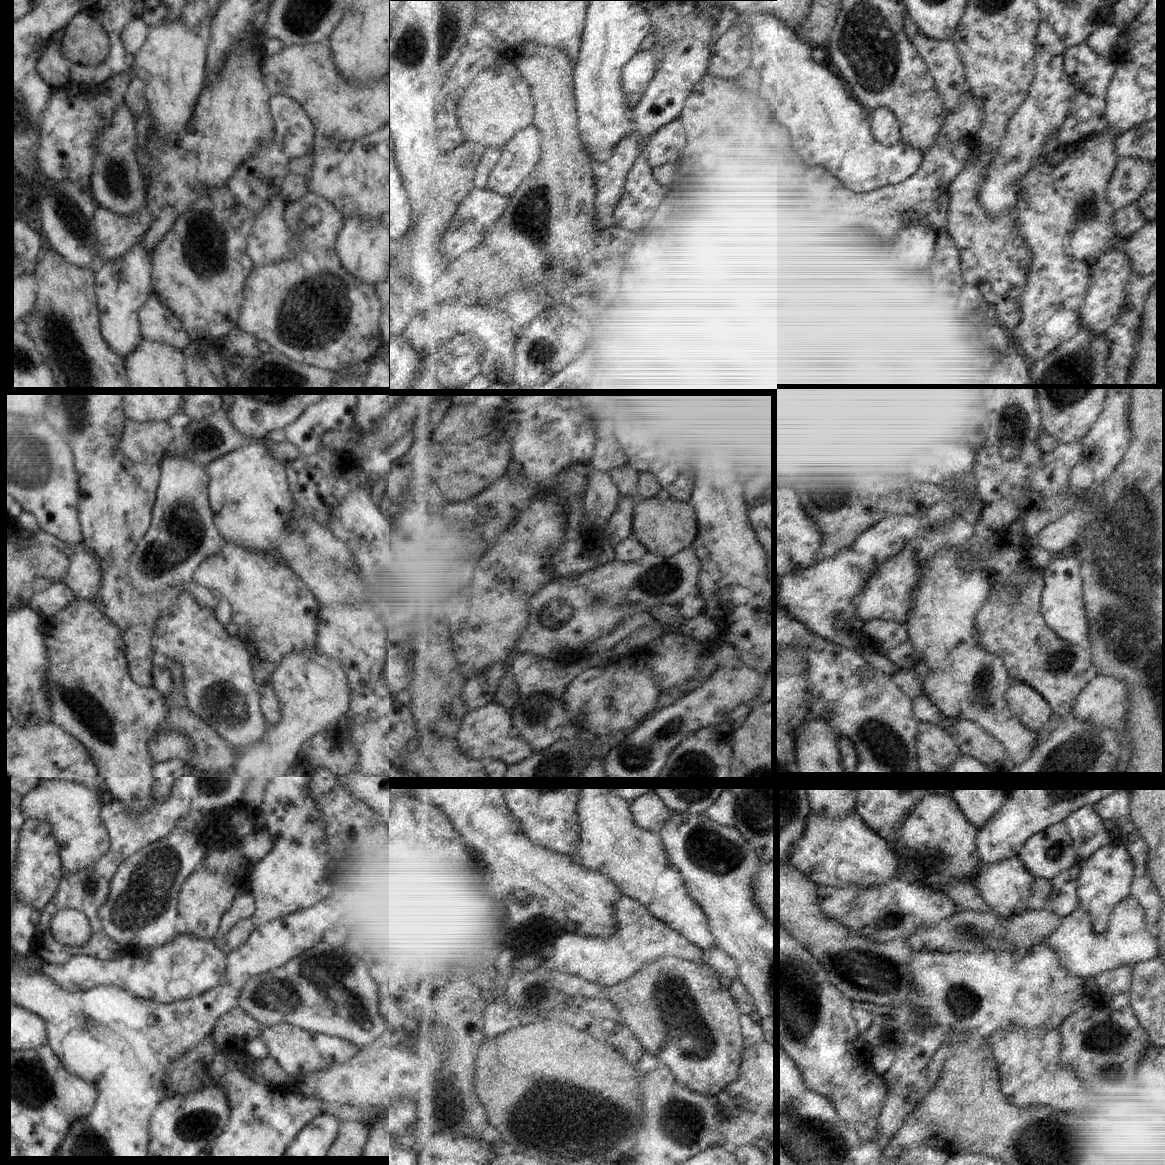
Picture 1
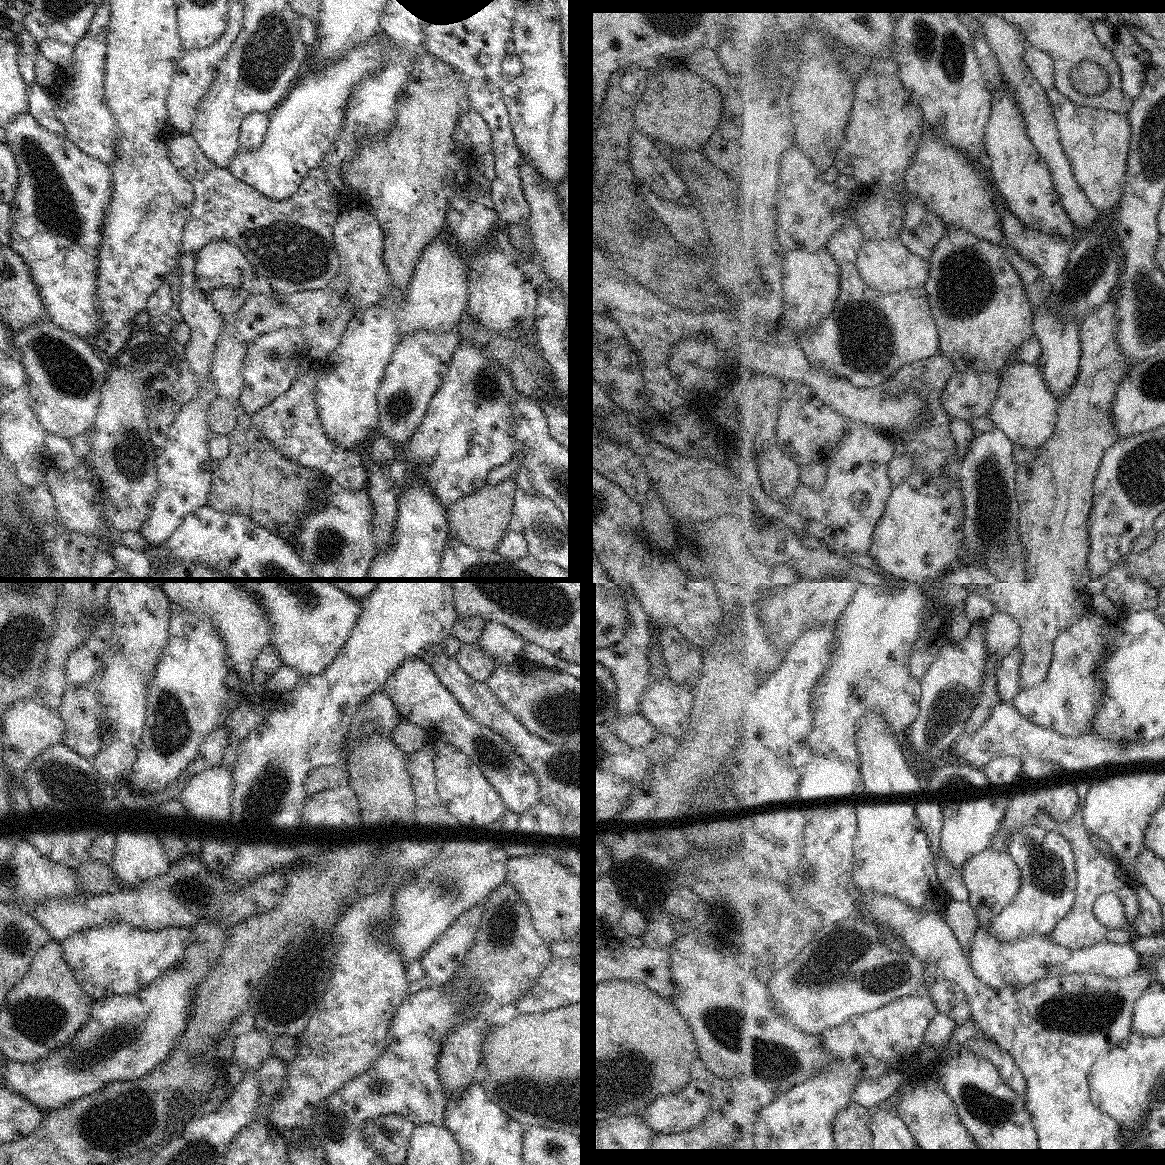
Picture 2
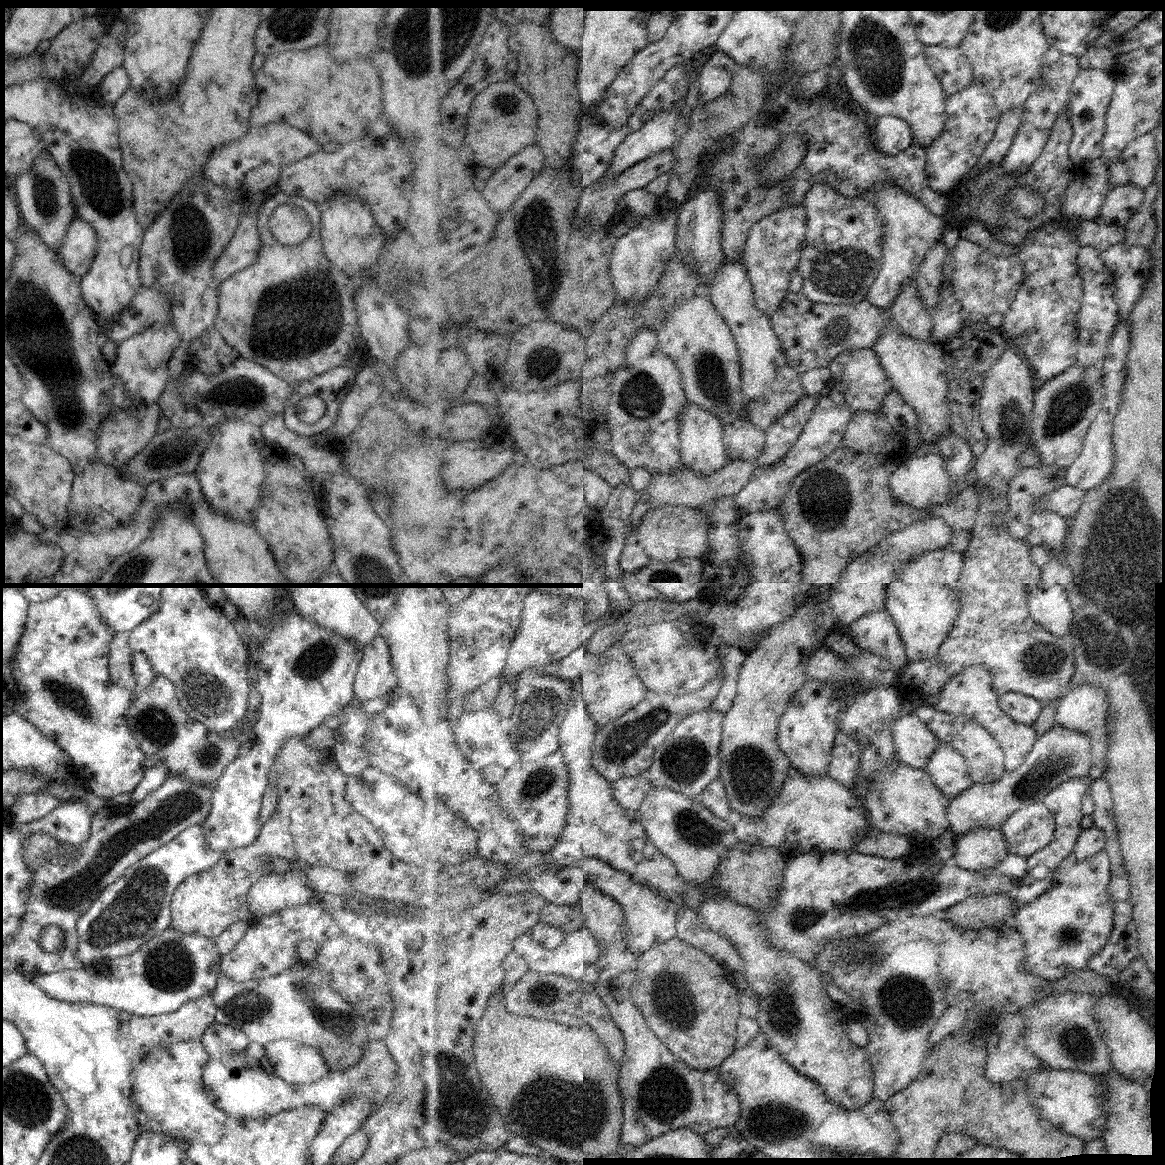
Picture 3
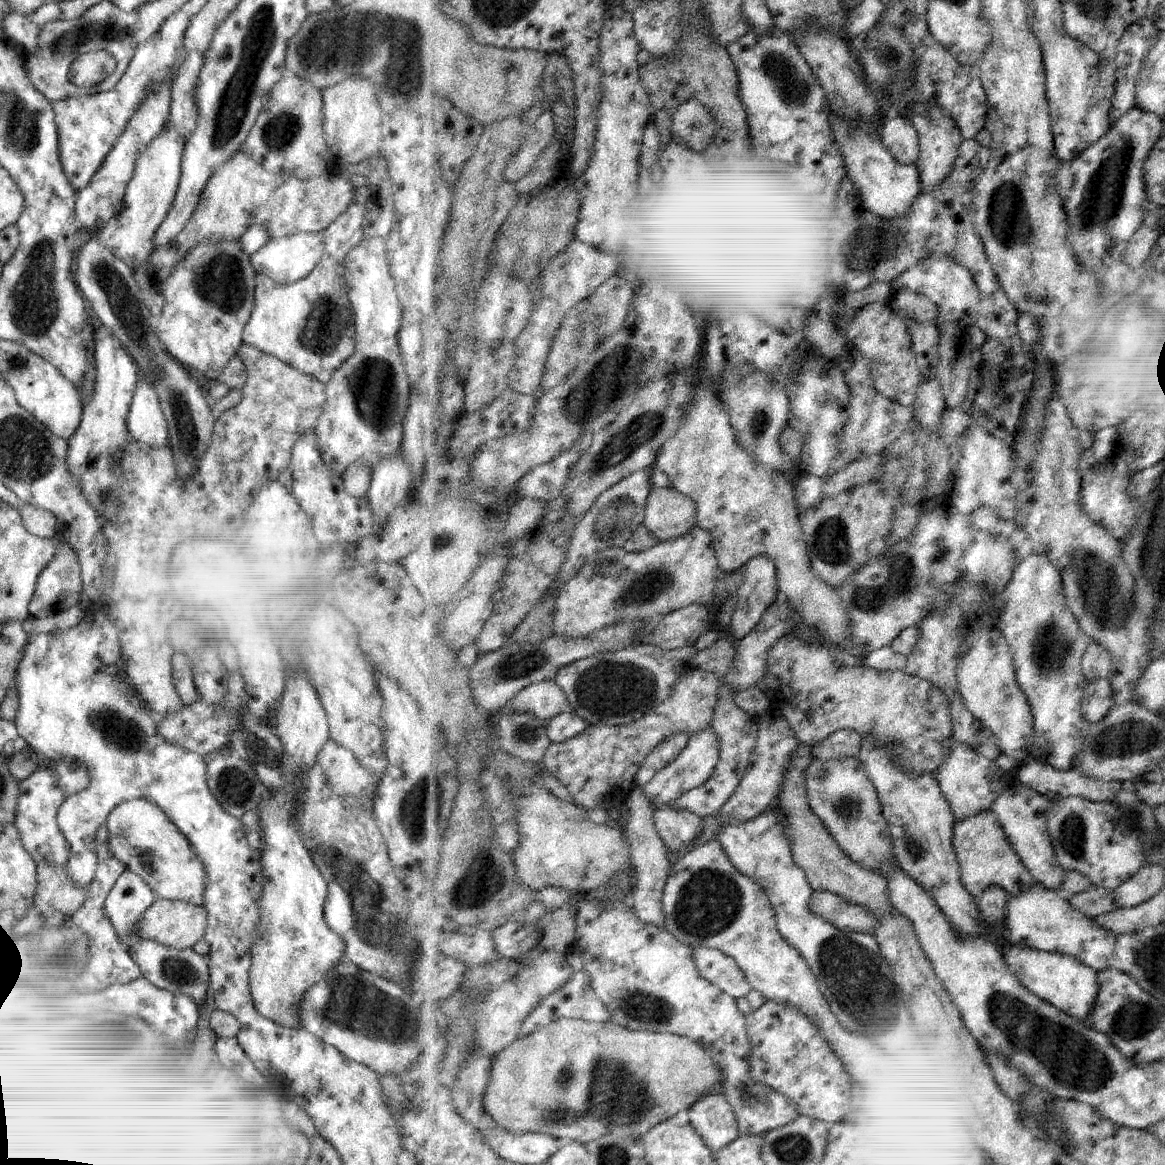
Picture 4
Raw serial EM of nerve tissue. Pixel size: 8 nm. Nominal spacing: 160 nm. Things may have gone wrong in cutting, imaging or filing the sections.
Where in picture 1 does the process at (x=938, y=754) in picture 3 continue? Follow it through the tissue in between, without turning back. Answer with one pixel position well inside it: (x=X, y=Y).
(x=980, y=800)

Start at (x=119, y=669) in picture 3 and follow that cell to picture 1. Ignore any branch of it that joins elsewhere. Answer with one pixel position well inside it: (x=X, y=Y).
(x=116, y=498)

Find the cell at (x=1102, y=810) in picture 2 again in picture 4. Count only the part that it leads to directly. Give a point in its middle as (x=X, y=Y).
(x=38, y=800)

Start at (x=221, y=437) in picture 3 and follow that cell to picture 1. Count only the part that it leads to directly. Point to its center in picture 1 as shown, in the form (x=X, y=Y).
(x=250, y=497)

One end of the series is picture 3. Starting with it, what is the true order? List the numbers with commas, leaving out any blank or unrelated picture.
3, 1, 2, 4

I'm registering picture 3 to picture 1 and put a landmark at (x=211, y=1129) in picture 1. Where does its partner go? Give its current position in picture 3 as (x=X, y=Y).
(x=202, y=1144)

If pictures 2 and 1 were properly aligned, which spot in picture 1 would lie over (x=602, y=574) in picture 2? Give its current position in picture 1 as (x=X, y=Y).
(x=566, y=560)

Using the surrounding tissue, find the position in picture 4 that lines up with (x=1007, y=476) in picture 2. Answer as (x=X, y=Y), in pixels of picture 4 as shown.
(x=167, y=457)

